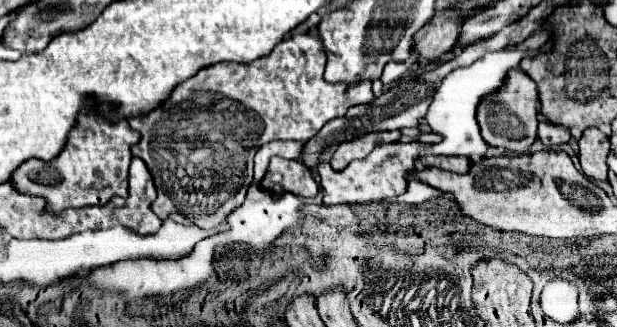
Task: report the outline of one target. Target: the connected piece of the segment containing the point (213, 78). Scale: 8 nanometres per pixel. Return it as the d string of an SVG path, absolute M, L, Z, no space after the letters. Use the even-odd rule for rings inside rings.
M290 34L266 58L258 58L258 62L252 62L246 66L222 62L218 66L200 70L194 78L178 86L172 98L168 98L158 110L152 110L146 118L130 120L128 122L130 128L140 132L140 142L132 146L132 154L146 162L156 182L158 198L152 204L154 212L162 220L168 218L170 212L180 212L186 218L190 218L196 226L206 230L224 224L224 218L228 218L228 214L234 212L246 198L246 190L252 184L252 160L264 142L268 140L270 142L272 140L308 142L328 120L342 116L350 106L368 104L374 100L370 82L360 82L358 86L342 86L342 82L330 84L330 82L324 82L322 70L324 70L324 54L322 54L322 42L318 42L318 36ZM198 92L214 92L218 96L224 96L224 100L230 100L230 108L224 106L226 102L212 102L212 104L198 106L196 102L192 102L194 94ZM184 102L190 102L188 110L182 110ZM194 144L198 146L198 150L202 148L200 162L192 162L192 154L196 152Z

